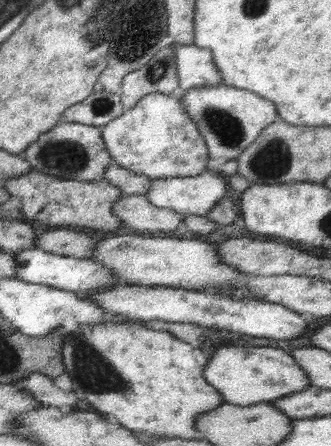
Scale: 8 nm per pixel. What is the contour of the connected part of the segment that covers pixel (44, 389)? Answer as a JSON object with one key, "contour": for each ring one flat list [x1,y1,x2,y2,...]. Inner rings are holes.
{"contour":[[32,373,23,381,16,383,20,389,30,390,44,407,60,407,62,405,75,405,80,397,74,391,64,391,51,381,50,377,40,373]]}

